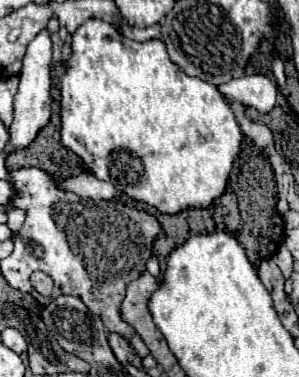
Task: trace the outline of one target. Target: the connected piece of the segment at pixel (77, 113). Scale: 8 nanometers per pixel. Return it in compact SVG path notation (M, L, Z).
M87 20L87 24L79 26L77 32L71 36L73 56L69 60L67 74L61 78L61 142L69 150L73 150L87 166L89 170L105 182L111 182L119 192L127 194L133 200L145 202L153 208L157 208L161 214L179 214L187 208L207 208L223 196L229 180L229 172L233 168L233 162L237 160L241 152L241 140L243 132L229 108L229 104L219 96L219 90L213 84L207 84L199 78L187 76L181 68L175 68L175 64L169 60L165 44L161 40L149 40L149 42L133 42L119 34L111 24L103 20Z

